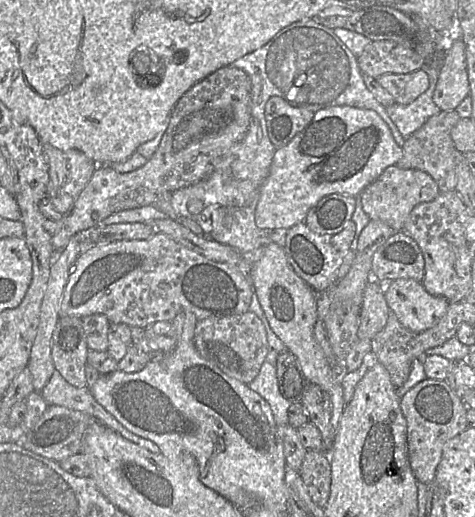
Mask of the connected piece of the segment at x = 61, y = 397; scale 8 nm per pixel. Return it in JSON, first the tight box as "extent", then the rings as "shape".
{"extent":[40,371,160,453],"shape":[[[55,371],[48,383],[40,392],[48,405],[57,405],[79,411],[92,416],[106,427],[114,430],[125,439],[147,449],[152,453],[160,453],[159,447],[152,441],[142,438],[121,425],[104,409],[85,388],[76,388],[69,384],[58,371]]]}

